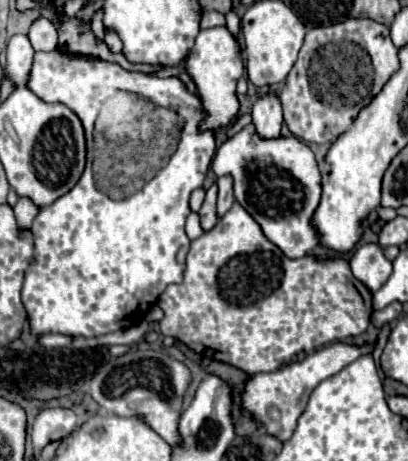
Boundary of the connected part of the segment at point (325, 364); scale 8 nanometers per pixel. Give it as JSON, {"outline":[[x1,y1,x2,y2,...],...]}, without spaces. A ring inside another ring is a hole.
{"outline":[[332,343,332,345,326,345,318,351,314,351,304,361,288,363,276,371,270,371,270,373,258,373,246,383,246,391,242,395,242,407,246,411,250,411,266,427,266,431,270,435,278,437,280,441,286,441,294,433,294,427,296,427,302,411,306,409,306,403,308,403,314,387,318,383,322,383,324,379,328,379,330,375,336,375,342,367,346,367,348,363,358,359,358,355,364,355,370,351,372,351,372,345,356,347,356,345,348,345,348,343],[272,407,276,407,280,411,278,421,272,421,272,417,270,417]]}

